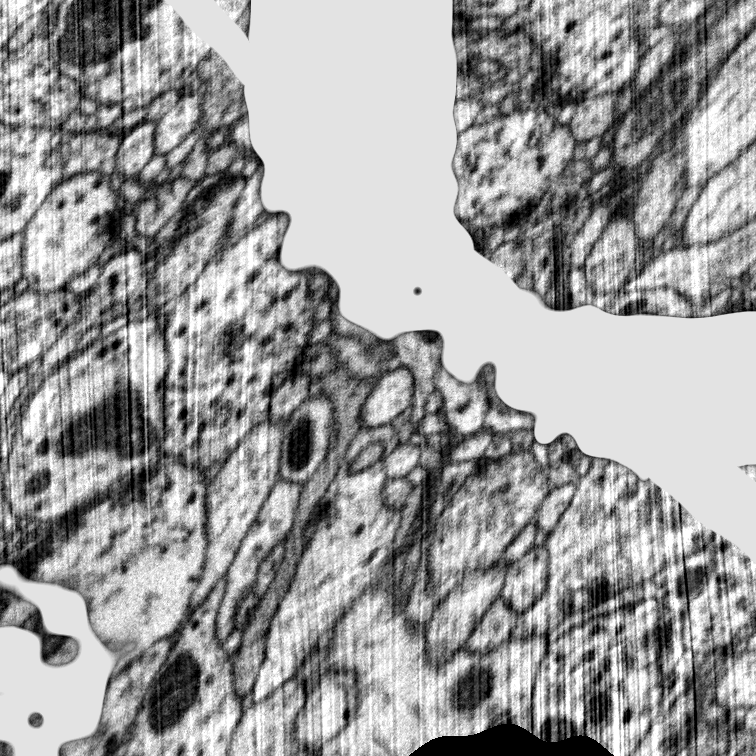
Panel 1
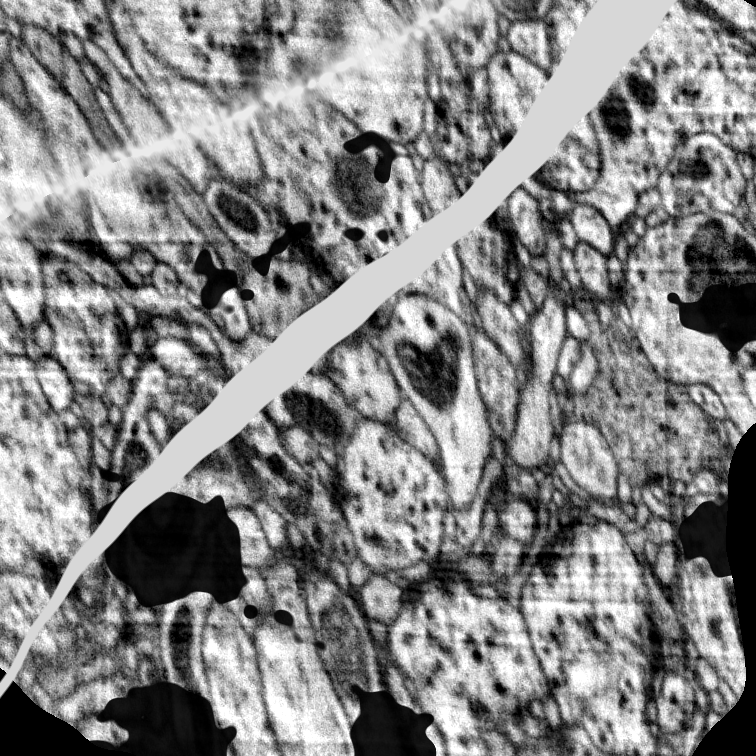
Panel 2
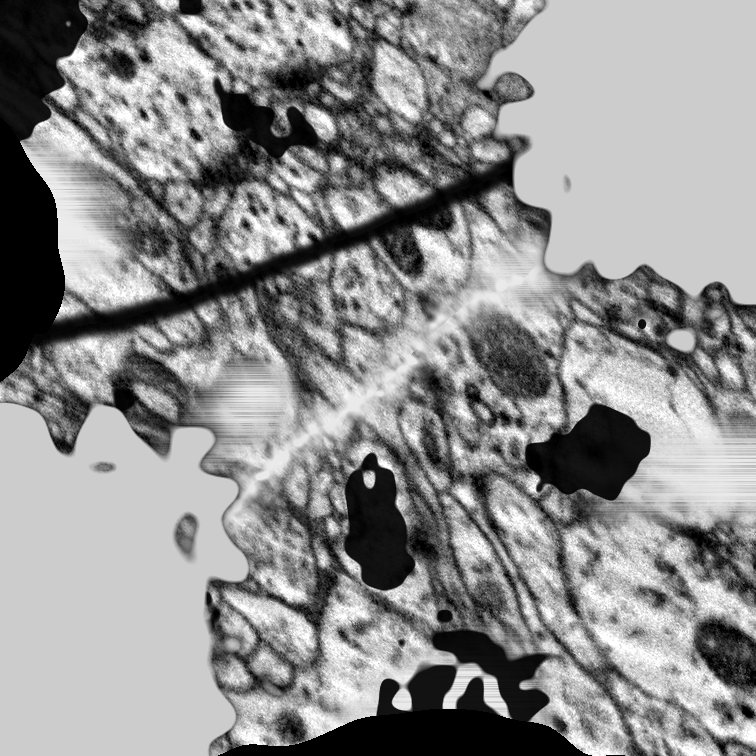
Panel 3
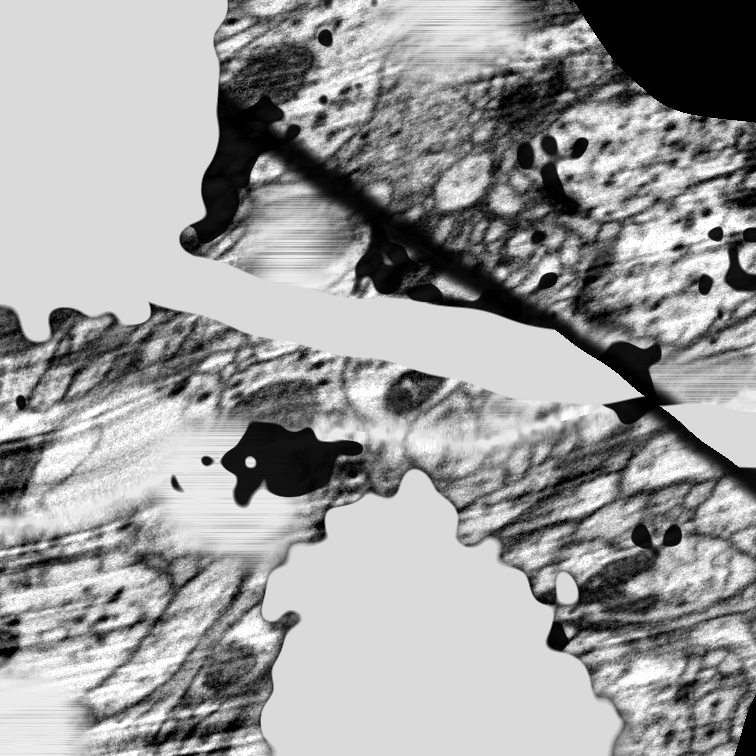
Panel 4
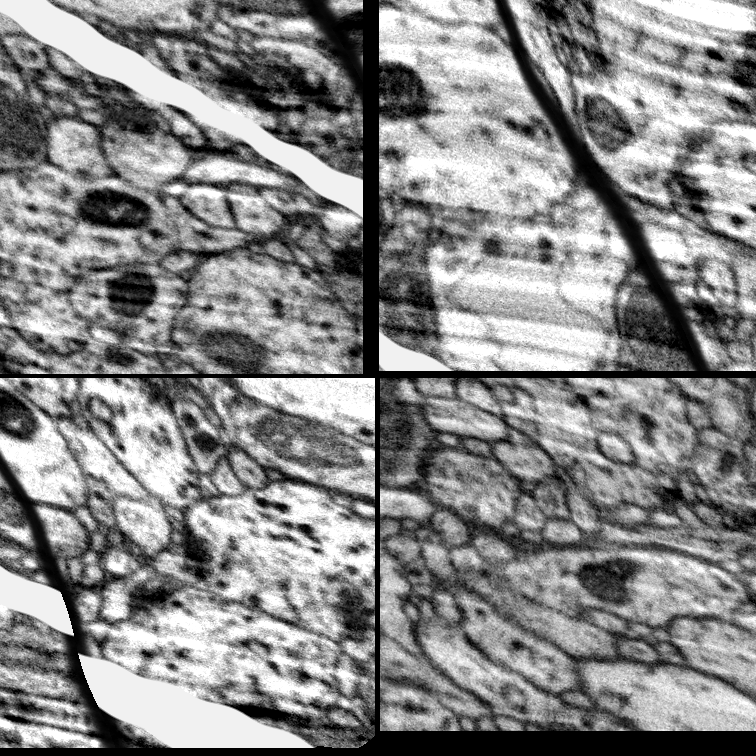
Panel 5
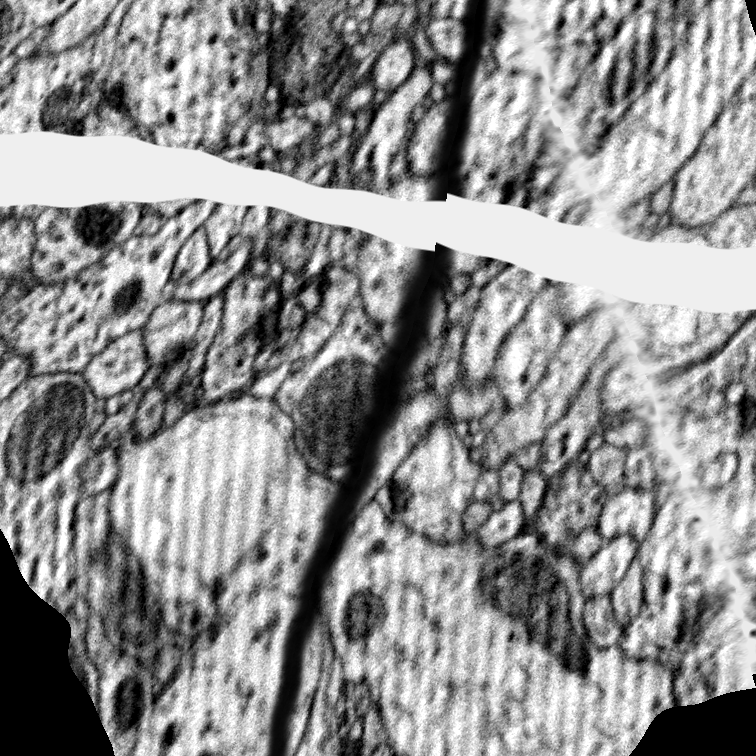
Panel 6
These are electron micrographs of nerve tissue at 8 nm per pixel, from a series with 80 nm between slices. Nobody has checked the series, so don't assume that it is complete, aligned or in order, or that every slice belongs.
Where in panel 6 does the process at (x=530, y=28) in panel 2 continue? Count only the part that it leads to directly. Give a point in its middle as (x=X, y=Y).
(x=116, y=370)

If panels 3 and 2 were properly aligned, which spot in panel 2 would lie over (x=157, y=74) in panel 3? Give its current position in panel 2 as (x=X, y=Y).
(x=488, y=677)

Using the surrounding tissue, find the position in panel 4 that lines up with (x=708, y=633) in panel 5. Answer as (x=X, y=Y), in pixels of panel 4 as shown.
(x=725, y=523)

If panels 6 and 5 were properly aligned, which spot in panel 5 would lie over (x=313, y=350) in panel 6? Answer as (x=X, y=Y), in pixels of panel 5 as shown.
(x=280, y=39)

